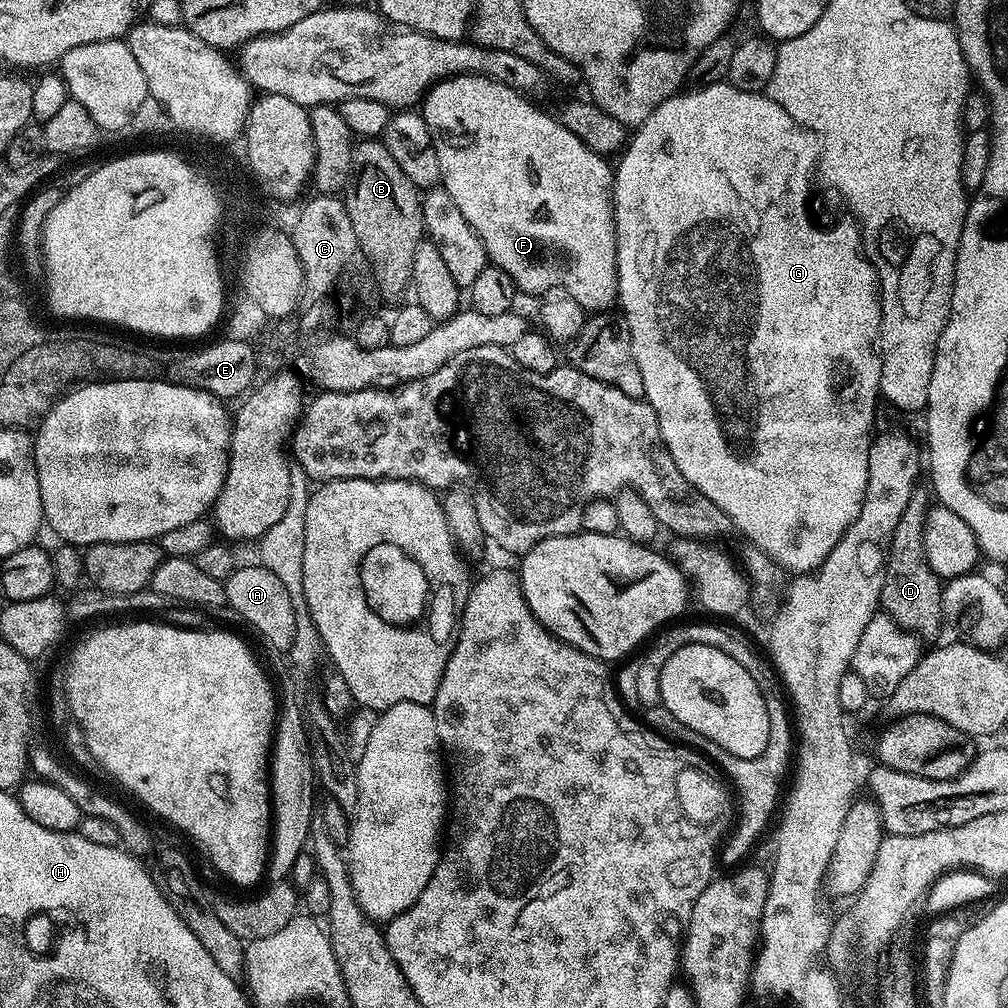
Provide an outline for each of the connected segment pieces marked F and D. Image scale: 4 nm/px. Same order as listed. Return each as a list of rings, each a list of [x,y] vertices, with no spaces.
[[[465,74],[462,76],[450,76],[447,80],[441,80],[428,89],[422,101],[422,115],[429,134],[432,136],[432,150],[437,156],[437,164],[440,167],[439,183],[454,198],[454,206],[462,210],[462,218],[470,222],[474,234],[480,240],[489,261],[495,267],[503,270],[512,283],[523,292],[548,292],[551,288],[560,288],[563,295],[569,296],[578,306],[582,306],[589,313],[600,314],[611,304],[618,300],[618,274],[616,273],[616,214],[612,202],[610,189],[614,184],[614,168],[605,157],[599,156],[586,142],[582,142],[566,126],[562,126],[555,115],[547,116],[540,108],[535,108],[521,93],[515,92],[510,86],[506,86],[497,80],[491,80],[485,76]]]
[[[913,492],[906,510],[902,510],[902,518],[898,518],[898,526],[894,526],[892,541],[886,549],[884,581],[880,591],[880,608],[900,629],[924,642],[934,639],[940,632],[940,624],[945,623],[940,601],[942,580],[933,574],[924,557],[924,518],[930,507],[929,493],[925,492]]]

